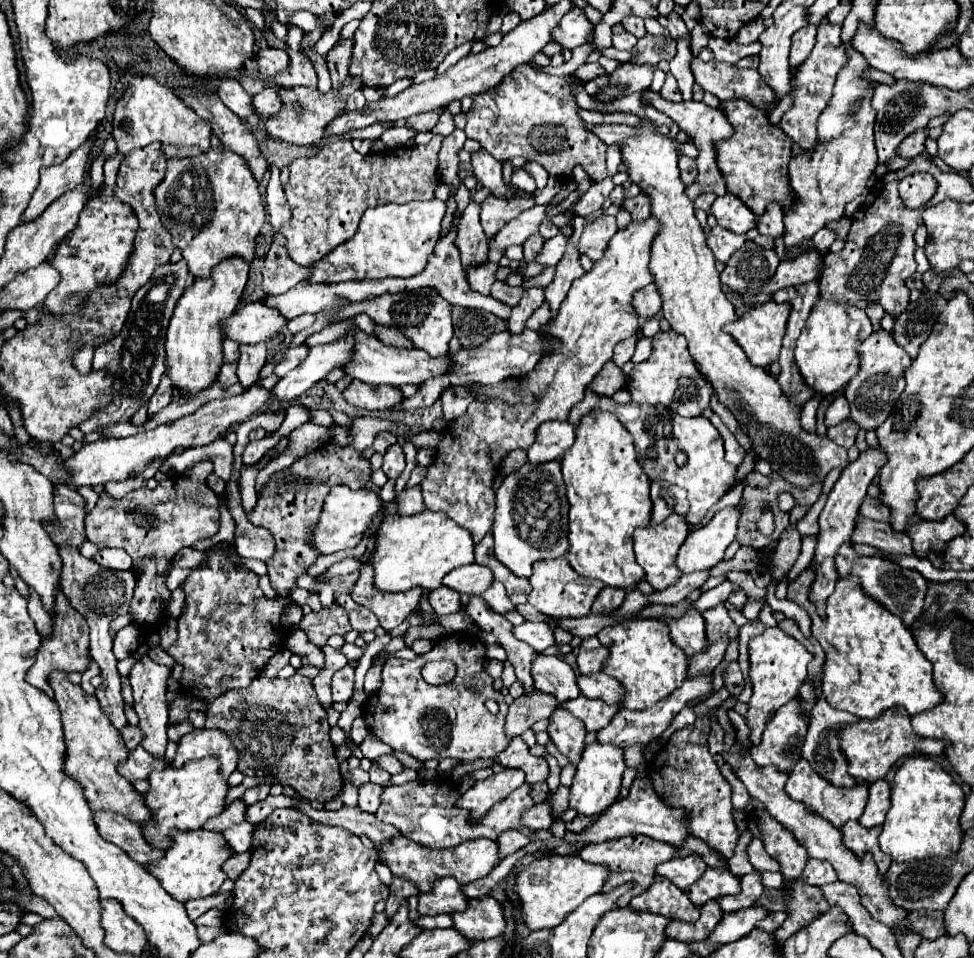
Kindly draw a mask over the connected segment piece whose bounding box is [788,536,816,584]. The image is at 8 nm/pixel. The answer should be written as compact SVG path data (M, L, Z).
M816 536L802 538L800 555L792 569L788 572L789 584L793 582L802 571L810 567L811 560L814 556L814 542L816 542Z

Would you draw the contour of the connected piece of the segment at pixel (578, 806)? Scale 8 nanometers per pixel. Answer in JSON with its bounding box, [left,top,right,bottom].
[568,742,626,816]

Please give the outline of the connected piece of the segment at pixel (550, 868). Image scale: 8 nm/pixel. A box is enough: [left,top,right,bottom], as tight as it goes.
[514,854,606,930]

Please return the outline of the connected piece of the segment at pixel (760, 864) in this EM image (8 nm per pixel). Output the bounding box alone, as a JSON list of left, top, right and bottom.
[746,838,778,872]

